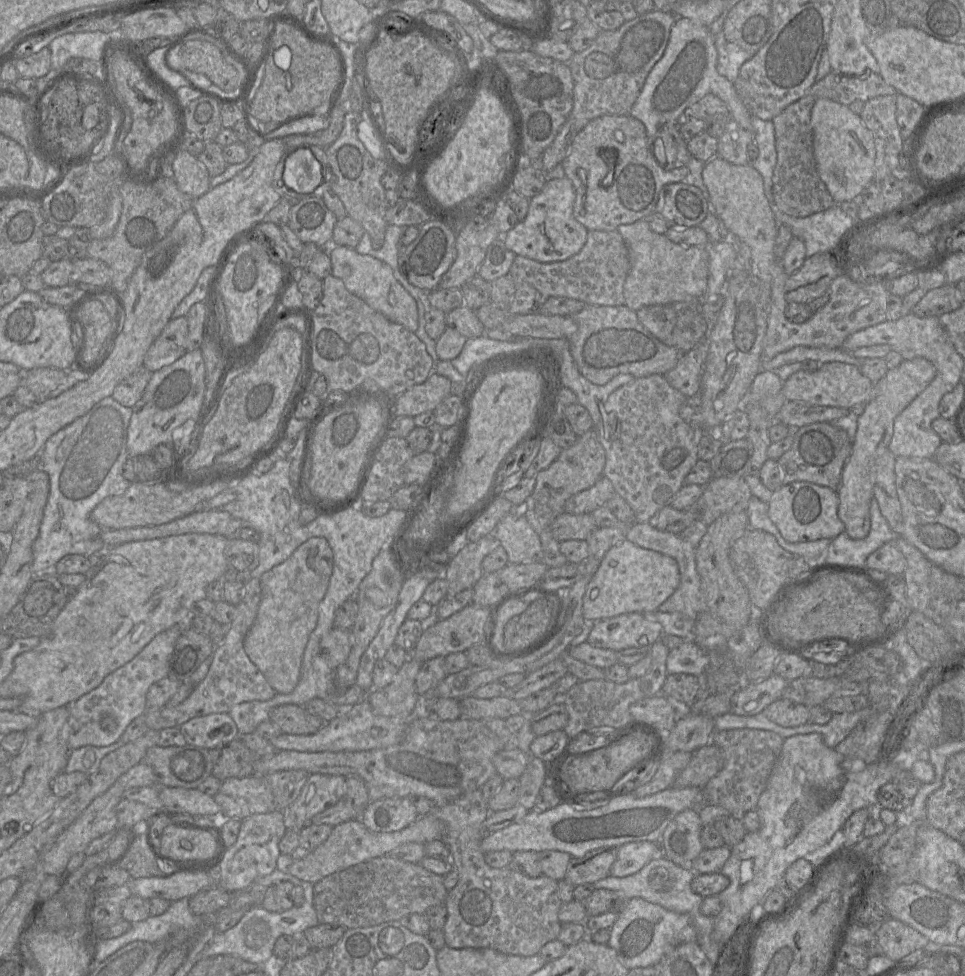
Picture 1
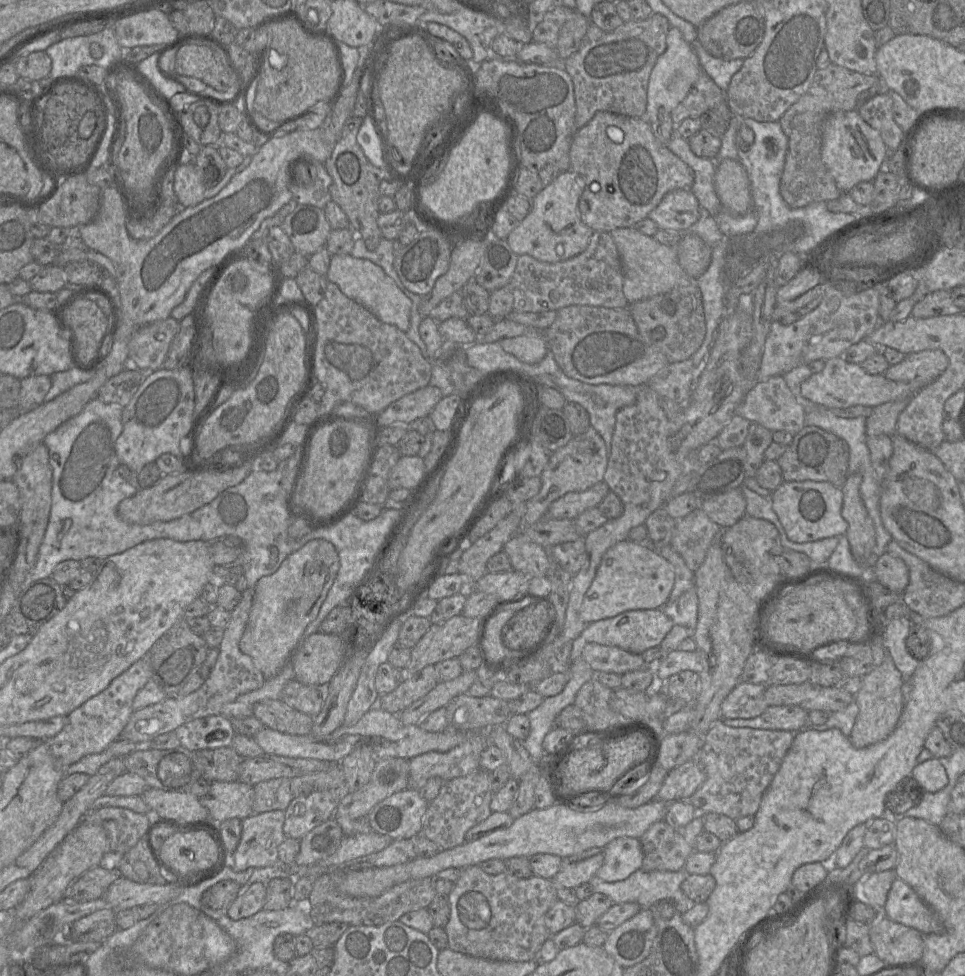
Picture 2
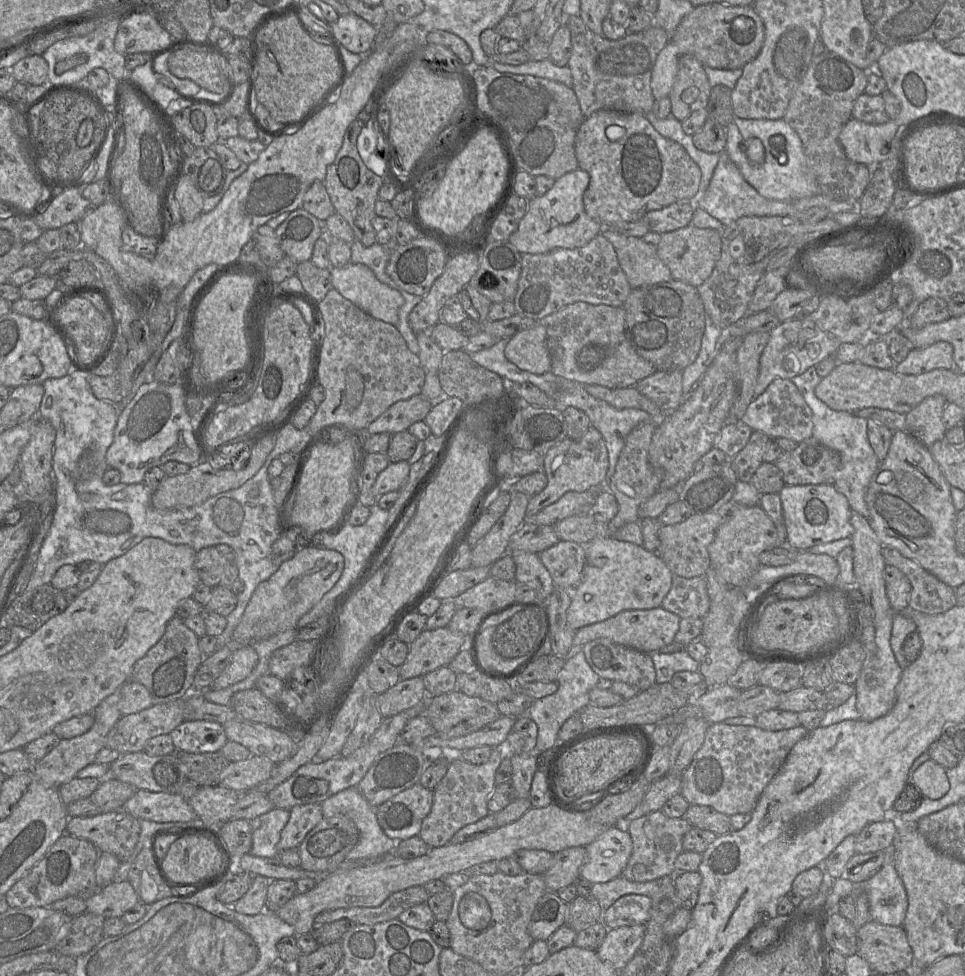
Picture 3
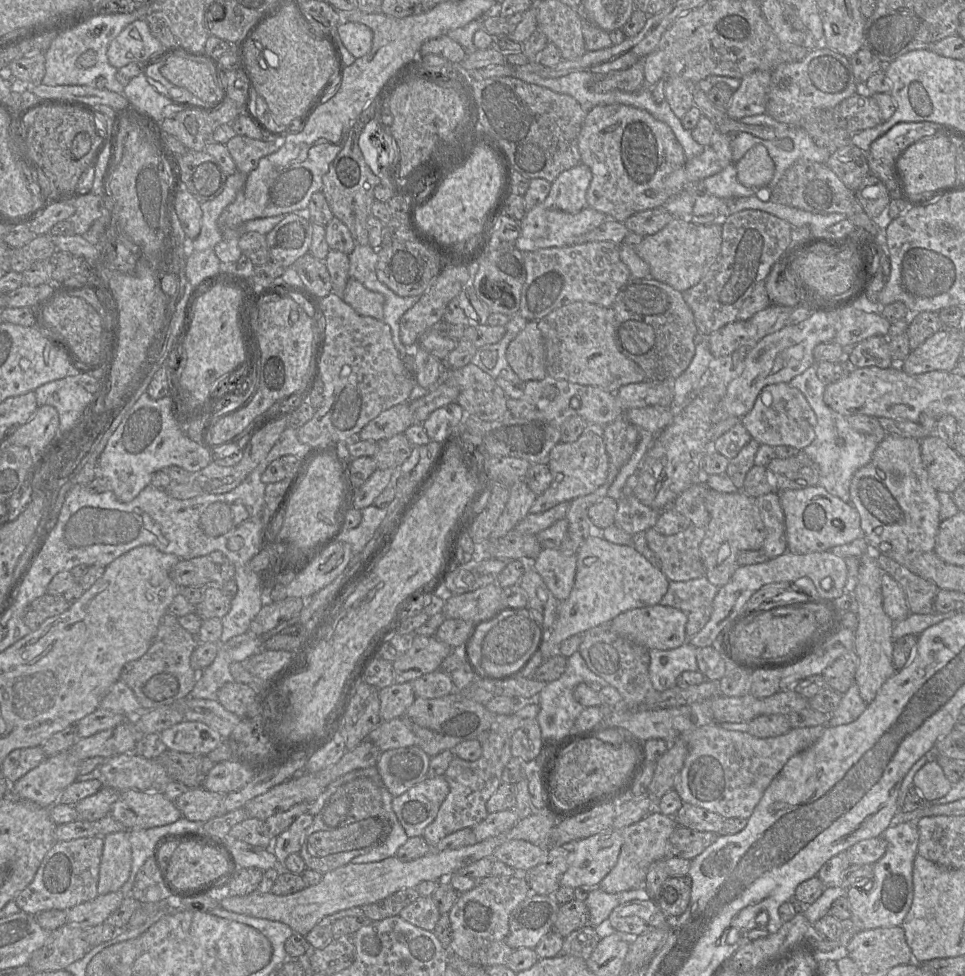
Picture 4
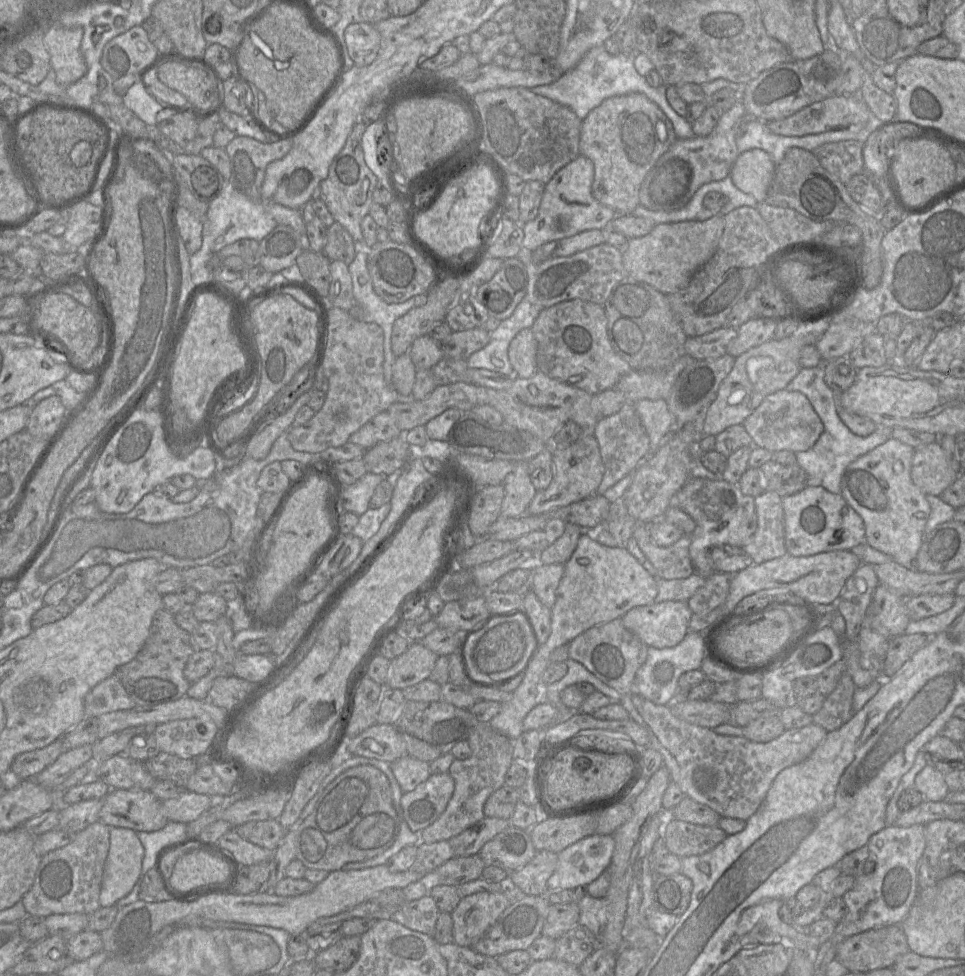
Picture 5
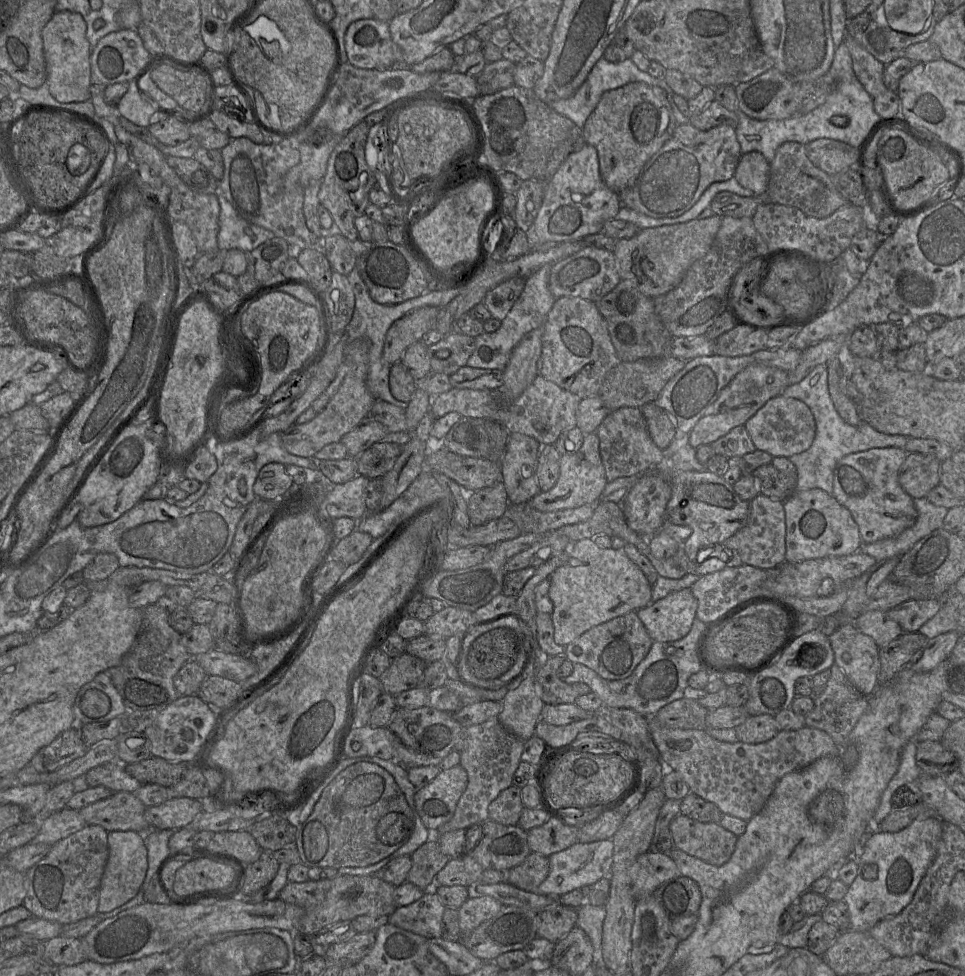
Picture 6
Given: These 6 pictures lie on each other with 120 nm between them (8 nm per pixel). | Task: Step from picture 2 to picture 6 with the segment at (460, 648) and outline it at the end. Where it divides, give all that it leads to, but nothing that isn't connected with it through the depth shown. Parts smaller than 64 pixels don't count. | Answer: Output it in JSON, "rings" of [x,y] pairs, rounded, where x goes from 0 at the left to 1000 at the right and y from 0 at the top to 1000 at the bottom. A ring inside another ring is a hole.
{"rings":[[[421,668],[405,676],[404,683],[393,694],[397,709],[409,713],[435,701],[442,682],[438,676]]]}

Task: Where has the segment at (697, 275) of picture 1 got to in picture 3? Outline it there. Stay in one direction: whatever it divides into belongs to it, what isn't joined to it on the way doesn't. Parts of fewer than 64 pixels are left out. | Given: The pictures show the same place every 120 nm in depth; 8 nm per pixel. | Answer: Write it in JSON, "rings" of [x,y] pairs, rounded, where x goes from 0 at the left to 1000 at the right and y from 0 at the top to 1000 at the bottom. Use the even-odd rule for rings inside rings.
{"rings":[[[625,234],[623,241],[636,253],[654,296],[696,287],[694,277],[682,263],[679,251],[631,234]]]}

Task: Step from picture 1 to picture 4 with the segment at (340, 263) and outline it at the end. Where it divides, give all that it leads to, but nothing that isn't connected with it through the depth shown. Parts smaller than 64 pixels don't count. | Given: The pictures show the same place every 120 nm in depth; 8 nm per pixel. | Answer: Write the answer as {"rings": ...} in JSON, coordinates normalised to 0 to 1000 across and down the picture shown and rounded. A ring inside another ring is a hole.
{"rings":[[[362,284],[354,306],[372,323],[397,328],[398,303],[395,300],[380,296],[368,285]]]}

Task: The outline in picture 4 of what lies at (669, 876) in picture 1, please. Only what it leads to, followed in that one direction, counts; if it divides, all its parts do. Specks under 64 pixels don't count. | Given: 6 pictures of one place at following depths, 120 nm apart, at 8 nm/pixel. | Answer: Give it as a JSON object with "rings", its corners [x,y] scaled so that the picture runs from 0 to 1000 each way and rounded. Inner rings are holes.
{"rings":[[[615,909],[606,922],[611,933],[610,946],[619,951],[628,951],[630,941],[640,927],[657,921],[674,921],[667,909],[645,913],[641,915],[629,915],[621,909]]]}

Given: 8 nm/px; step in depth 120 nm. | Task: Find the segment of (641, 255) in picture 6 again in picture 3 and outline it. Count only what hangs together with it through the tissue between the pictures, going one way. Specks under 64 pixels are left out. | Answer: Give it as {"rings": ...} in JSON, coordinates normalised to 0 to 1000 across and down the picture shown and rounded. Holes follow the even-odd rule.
{"rings":[[[717,230],[685,240],[680,252],[681,261],[694,277],[696,286],[719,294],[736,283],[746,264],[747,254],[747,241],[743,236],[722,234]]]}

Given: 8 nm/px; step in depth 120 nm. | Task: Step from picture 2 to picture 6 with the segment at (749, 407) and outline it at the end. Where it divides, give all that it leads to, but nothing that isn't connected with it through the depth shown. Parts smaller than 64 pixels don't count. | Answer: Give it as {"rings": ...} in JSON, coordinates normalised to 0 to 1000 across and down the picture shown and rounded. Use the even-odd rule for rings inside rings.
{"rings":[[[810,404],[797,409],[777,429],[772,438],[783,458],[801,468],[819,468],[836,461],[844,452],[846,432],[840,419],[830,410]]]}

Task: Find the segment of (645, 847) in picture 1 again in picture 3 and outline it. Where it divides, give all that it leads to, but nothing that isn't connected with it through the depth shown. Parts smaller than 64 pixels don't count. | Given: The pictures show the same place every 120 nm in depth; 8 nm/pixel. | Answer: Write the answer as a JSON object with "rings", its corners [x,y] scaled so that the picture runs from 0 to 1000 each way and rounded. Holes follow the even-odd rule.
{"rings":[[[634,846],[606,869],[609,879],[601,891],[601,901],[627,905],[644,898],[655,875],[656,863],[648,847]]]}

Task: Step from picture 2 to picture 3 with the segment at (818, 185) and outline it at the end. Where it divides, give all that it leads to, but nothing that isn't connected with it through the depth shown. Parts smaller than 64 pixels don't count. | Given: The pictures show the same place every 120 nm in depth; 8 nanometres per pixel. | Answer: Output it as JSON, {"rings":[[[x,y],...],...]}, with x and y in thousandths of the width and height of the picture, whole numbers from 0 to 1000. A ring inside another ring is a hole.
{"rings":[[[857,50],[842,57],[836,74],[823,93],[811,123],[827,137],[832,149],[835,169],[842,175],[850,192],[872,192],[879,163],[869,145],[869,137],[883,121],[883,112],[887,101],[894,95],[899,83],[901,72],[894,72]]]}

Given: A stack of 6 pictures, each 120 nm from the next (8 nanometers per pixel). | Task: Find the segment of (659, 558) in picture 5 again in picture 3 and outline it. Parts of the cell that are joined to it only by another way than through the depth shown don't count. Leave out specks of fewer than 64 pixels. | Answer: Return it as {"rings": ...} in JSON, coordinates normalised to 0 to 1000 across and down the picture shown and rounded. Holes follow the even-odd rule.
{"rings":[[[738,525],[718,527],[708,535],[685,539],[682,544],[685,572],[697,588],[709,592],[719,592],[731,588],[736,581],[734,560],[740,553],[747,536],[747,526]]]}

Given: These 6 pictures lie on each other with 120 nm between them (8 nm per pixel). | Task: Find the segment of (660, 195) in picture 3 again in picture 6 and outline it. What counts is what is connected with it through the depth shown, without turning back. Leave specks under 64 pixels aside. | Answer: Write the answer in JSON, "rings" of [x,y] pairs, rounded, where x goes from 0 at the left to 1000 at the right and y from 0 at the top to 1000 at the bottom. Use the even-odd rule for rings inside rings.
{"rings":[[[654,84],[626,94],[603,132],[606,147],[616,150],[620,156],[625,185],[641,200],[649,192],[656,190],[667,169],[696,139],[701,129],[702,125],[686,90],[667,84]]]}

